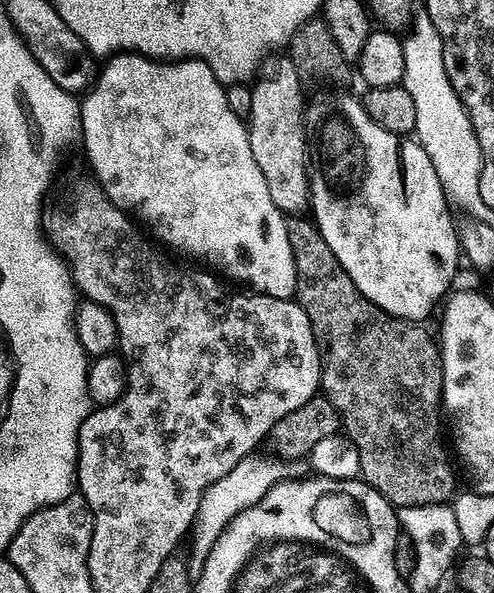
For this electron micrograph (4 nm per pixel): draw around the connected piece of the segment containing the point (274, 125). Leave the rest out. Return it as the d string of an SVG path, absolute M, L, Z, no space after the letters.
M287 54L272 55L265 55L258 68L259 75L264 75L264 80L251 85L250 114L246 117L250 154L254 154L254 162L258 162L258 170L262 170L266 178L274 206L285 214L300 214L310 204L310 137L306 131L304 88L300 85L301 69Z

